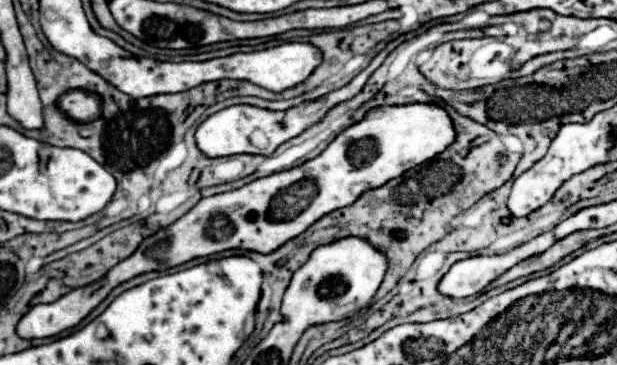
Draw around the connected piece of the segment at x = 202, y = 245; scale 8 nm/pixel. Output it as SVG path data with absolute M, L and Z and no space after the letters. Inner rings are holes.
M407 104L407 106L379 106L379 108L373 108L365 114L365 118L361 122L343 130L317 158L307 160L305 164L301 164L297 168L283 170L283 172L253 180L251 184L245 184L243 188L237 188L237 190L231 190L231 192L225 192L225 194L215 194L215 196L209 196L209 198L201 198L177 222L173 222L171 226L161 228L153 236L145 238L141 242L141 246L129 258L121 260L117 266L113 266L105 274L103 282L97 280L91 286L71 290L69 294L61 296L59 300L55 300L51 304L33 306L19 320L17 334L25 340L57 336L59 332L77 326L115 286L127 282L129 278L133 278L137 274L143 274L143 272L167 270L167 268L185 264L193 258L211 256L211 254L231 250L231 248L243 248L243 250L253 250L253 252L259 252L259 254L269 254L269 252L277 250L279 246L283 246L285 242L289 242L291 238L297 238L299 234L303 234L313 222L317 222L325 214L353 204L365 190L379 188L379 186L387 184L389 180L399 178L403 172L435 158L449 144L453 144L453 140L455 140L455 130L453 130L451 118L447 116L447 112L443 108L439 108L435 104Z

